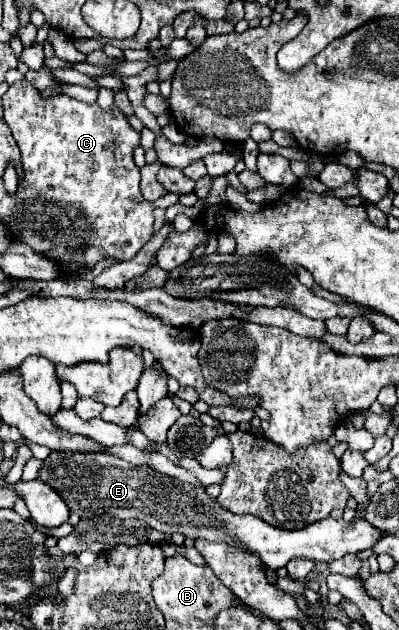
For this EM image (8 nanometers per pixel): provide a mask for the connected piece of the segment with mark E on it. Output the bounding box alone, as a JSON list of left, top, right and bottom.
[38,451,380,571]

